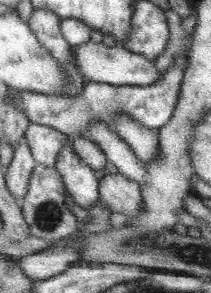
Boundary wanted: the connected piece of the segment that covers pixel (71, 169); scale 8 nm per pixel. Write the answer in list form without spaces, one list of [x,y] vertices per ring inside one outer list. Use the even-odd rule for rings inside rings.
[[[70,141],[56,154],[53,167],[62,178],[66,193],[74,205],[88,209],[98,200],[99,180],[94,177],[92,168],[88,168],[72,152]]]

